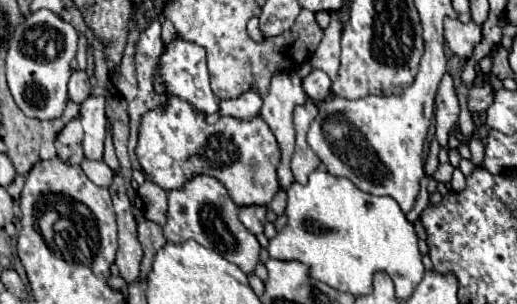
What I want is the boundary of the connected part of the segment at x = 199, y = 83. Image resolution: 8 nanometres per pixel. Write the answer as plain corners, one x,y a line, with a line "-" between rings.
175,34
159,58
155,78
153,78
155,92
163,94
163,96
177,96
177,98
189,102
193,106
193,110
197,110
201,114
215,114
215,112
219,112
219,100
213,94
209,80
211,78
209,78
209,70
207,70
205,48
201,48
193,42
185,42
181,36

